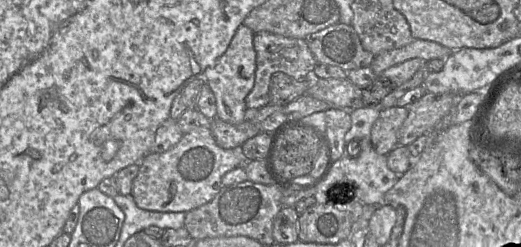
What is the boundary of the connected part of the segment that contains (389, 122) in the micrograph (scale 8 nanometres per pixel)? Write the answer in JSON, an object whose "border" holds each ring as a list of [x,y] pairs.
{"border":[[[391,107],[380,110],[371,129],[371,144],[380,155],[389,154],[398,143],[398,133],[408,116],[408,107]]]}

